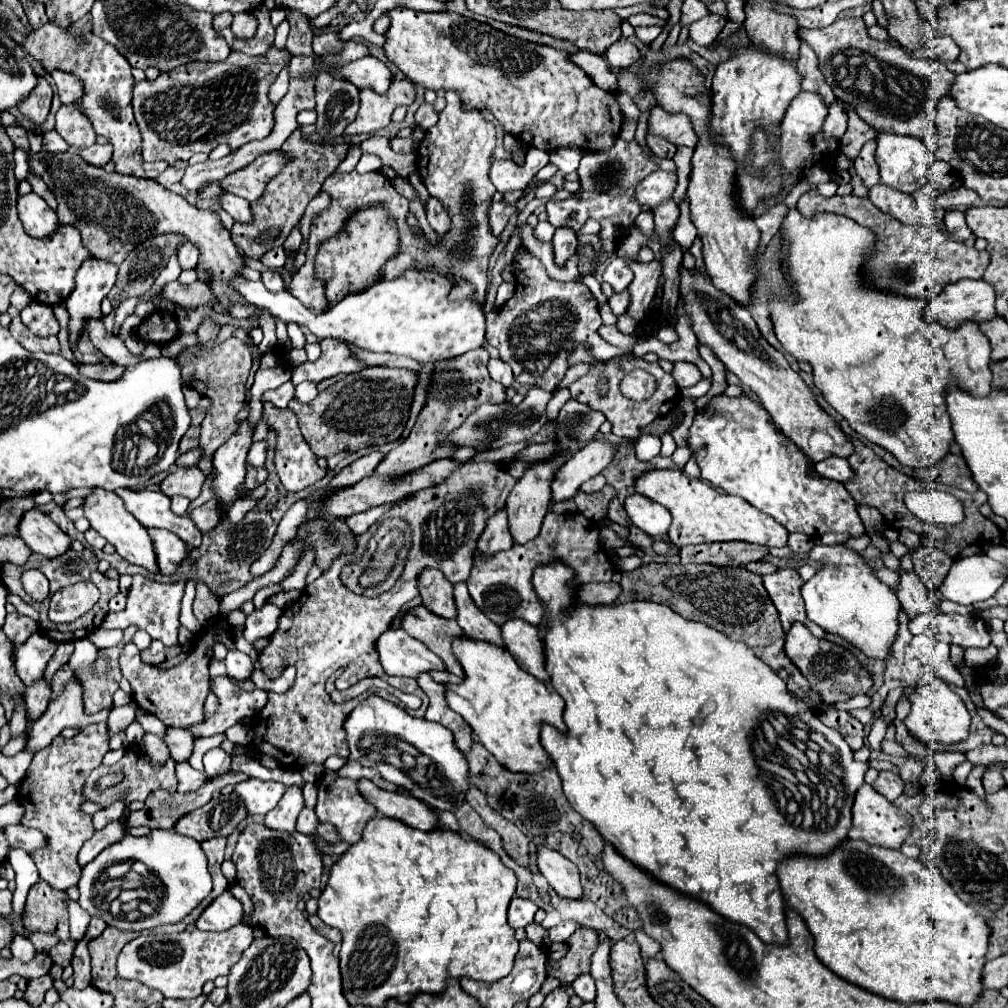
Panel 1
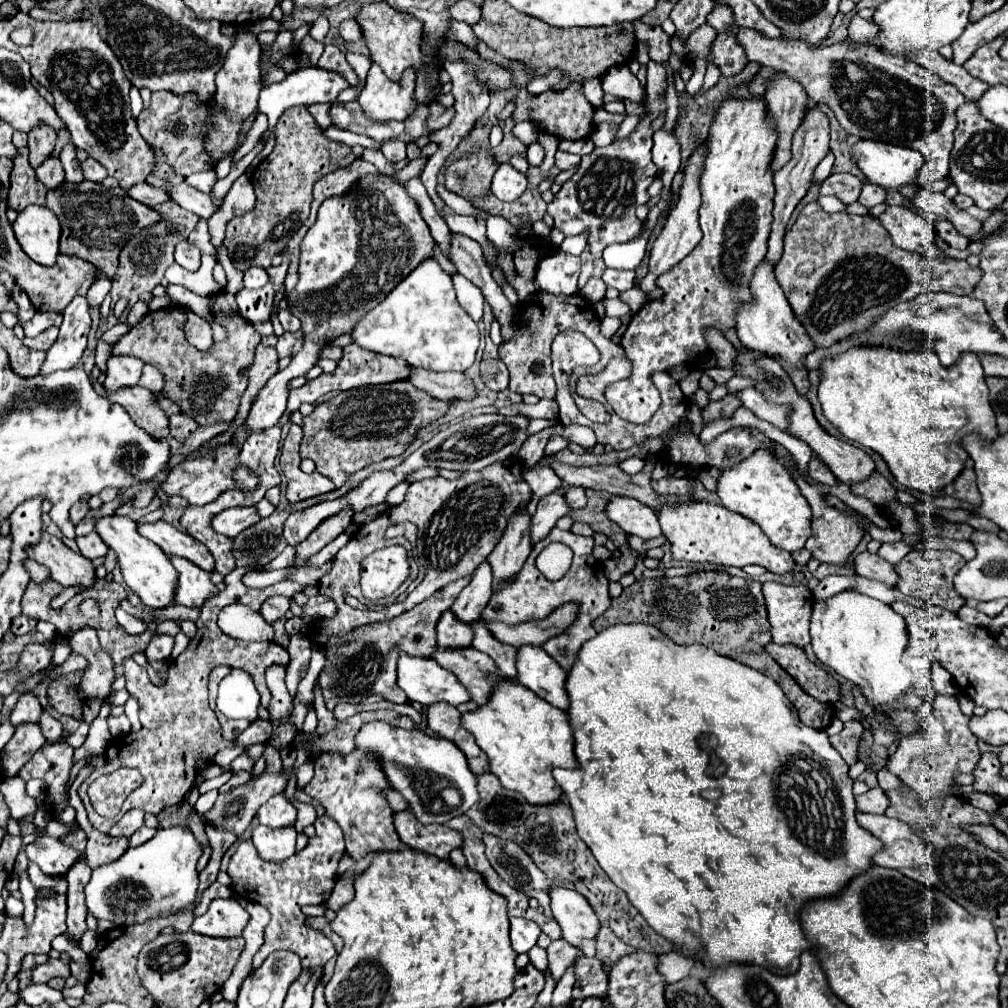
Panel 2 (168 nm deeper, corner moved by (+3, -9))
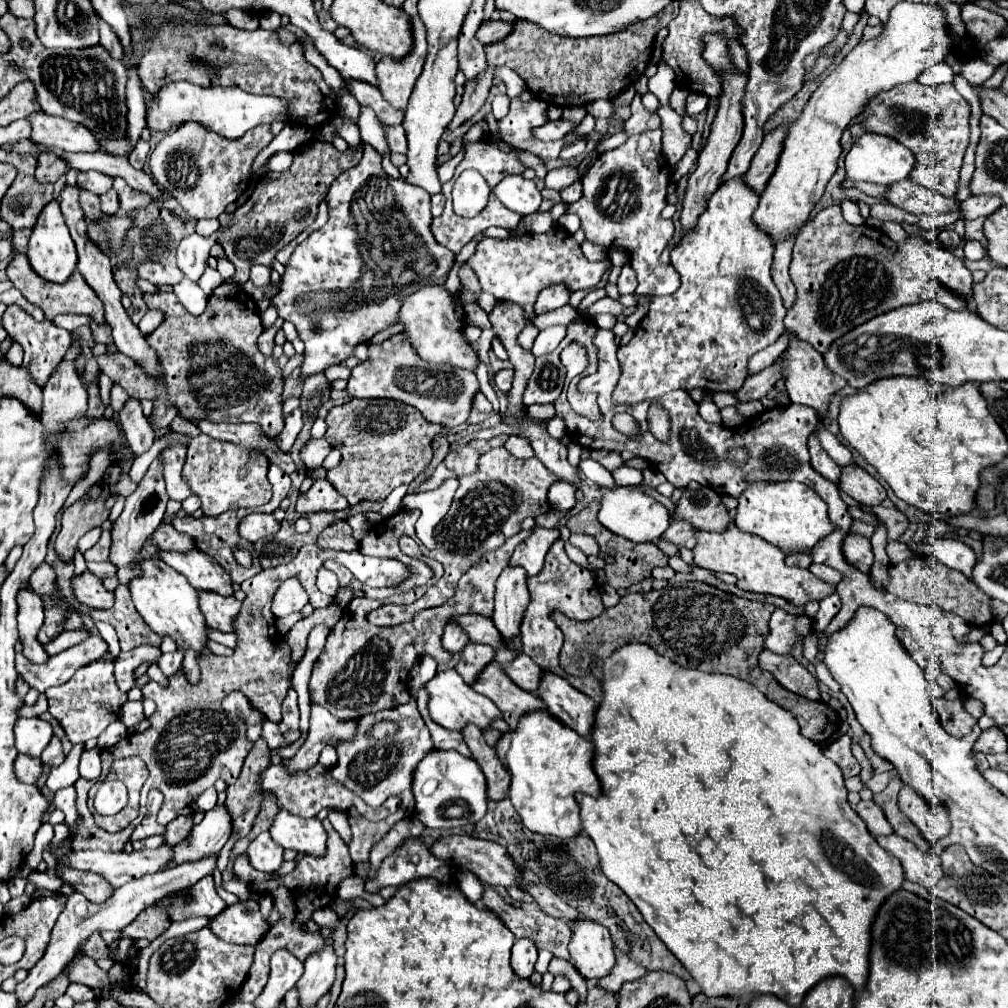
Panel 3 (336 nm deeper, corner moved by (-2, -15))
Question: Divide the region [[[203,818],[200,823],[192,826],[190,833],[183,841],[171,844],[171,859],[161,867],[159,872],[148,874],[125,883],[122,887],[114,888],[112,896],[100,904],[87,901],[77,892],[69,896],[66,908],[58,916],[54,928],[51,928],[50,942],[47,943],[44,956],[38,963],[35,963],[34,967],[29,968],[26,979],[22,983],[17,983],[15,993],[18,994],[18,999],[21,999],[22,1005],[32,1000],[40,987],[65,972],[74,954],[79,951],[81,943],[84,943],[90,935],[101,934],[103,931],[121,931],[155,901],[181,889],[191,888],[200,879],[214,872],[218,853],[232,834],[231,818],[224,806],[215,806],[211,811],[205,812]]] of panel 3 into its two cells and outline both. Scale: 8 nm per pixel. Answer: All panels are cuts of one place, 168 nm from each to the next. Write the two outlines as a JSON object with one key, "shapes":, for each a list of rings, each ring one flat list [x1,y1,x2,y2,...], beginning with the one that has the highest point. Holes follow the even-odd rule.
{"shapes":[[[215,806,211,811,205,812,203,818,200,823,192,826,190,833,183,841,171,844,171,859,161,867,160,871,173,869,183,863,191,863,202,858,217,858,218,853,232,834,231,818,224,806]],[[202,858,191,863,183,863,173,869,148,874,142,878,134,879,125,883,122,887,114,888,112,896,100,904,87,901,81,894,75,892,69,896,66,908,60,913,54,928,51,928,50,942,42,959,29,968,28,975,22,983,17,983,15,993,21,1004,25,1005,32,1000,34,994,40,987,56,979,60,973,65,972,74,954,79,951,81,943,84,943,92,934,101,934,103,931,121,931,130,925,146,907,153,905,155,901,161,900,170,893,181,889,191,888,206,875,212,874,216,868,217,858]]]}

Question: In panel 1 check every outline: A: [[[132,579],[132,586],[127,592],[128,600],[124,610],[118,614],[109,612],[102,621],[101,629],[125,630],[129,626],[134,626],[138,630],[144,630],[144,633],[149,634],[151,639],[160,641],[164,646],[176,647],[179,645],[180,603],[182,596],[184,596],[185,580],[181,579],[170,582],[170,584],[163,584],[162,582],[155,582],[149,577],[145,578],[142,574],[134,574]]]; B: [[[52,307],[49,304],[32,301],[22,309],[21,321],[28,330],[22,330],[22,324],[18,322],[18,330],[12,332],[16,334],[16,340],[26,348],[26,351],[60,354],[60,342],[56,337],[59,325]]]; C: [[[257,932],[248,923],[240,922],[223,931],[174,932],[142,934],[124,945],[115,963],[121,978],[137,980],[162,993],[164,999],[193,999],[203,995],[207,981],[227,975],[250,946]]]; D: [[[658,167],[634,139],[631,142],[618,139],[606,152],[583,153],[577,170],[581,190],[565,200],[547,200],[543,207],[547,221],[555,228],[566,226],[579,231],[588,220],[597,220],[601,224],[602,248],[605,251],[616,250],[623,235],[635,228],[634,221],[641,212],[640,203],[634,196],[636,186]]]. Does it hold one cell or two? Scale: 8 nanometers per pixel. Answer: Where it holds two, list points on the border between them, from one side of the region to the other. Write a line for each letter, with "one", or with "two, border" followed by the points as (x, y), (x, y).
A: one
B: two, border (28, 329), (41, 336), (55, 335)
C: one
D: one

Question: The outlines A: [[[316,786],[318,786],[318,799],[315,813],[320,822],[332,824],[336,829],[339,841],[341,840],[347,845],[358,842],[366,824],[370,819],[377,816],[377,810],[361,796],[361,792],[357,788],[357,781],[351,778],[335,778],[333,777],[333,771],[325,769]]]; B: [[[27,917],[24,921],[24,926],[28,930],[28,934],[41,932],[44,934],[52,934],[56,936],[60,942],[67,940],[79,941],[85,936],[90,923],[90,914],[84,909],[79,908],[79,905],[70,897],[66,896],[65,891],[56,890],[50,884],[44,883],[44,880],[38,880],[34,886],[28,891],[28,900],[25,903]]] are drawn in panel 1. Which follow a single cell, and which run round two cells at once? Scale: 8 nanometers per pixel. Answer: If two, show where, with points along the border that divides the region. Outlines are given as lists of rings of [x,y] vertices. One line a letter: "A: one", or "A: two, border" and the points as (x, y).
A: one
B: two, border (66, 896), (62, 901), (67, 912), (69, 935), (71, 938)

